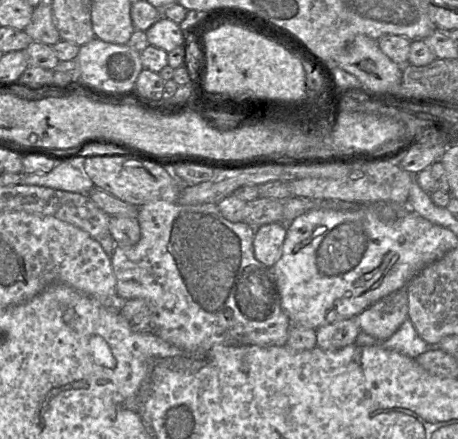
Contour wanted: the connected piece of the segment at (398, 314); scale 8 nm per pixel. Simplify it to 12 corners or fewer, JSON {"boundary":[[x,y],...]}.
{"boundary":[[406,288],[353,319],[362,332],[390,338],[408,319]]}

